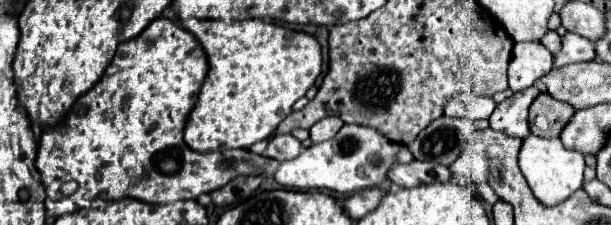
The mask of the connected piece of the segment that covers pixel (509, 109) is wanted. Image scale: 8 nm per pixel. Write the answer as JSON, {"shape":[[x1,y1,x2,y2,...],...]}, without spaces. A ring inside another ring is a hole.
{"shape":[[532,85,528,89,514,93,510,99,498,103,494,113,490,115,490,127,494,131,502,131,502,133,526,139,530,135,528,109,538,95,540,95,540,89]]}

